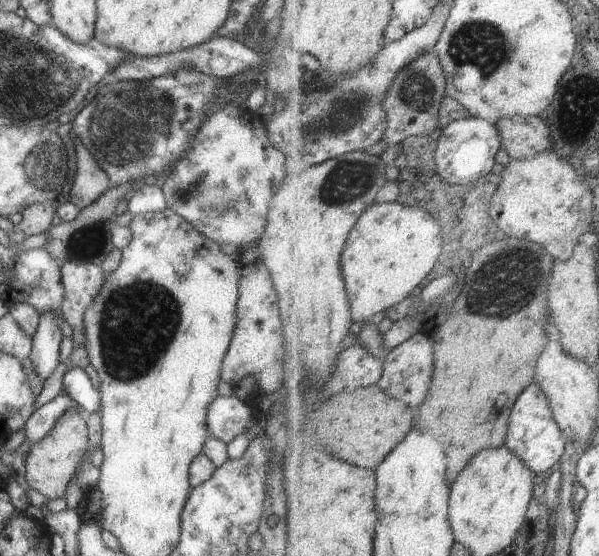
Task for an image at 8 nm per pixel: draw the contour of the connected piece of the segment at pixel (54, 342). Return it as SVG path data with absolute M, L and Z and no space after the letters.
M53 311L38 315L28 358L35 374L45 380L59 366L58 350L62 339L58 316Z

